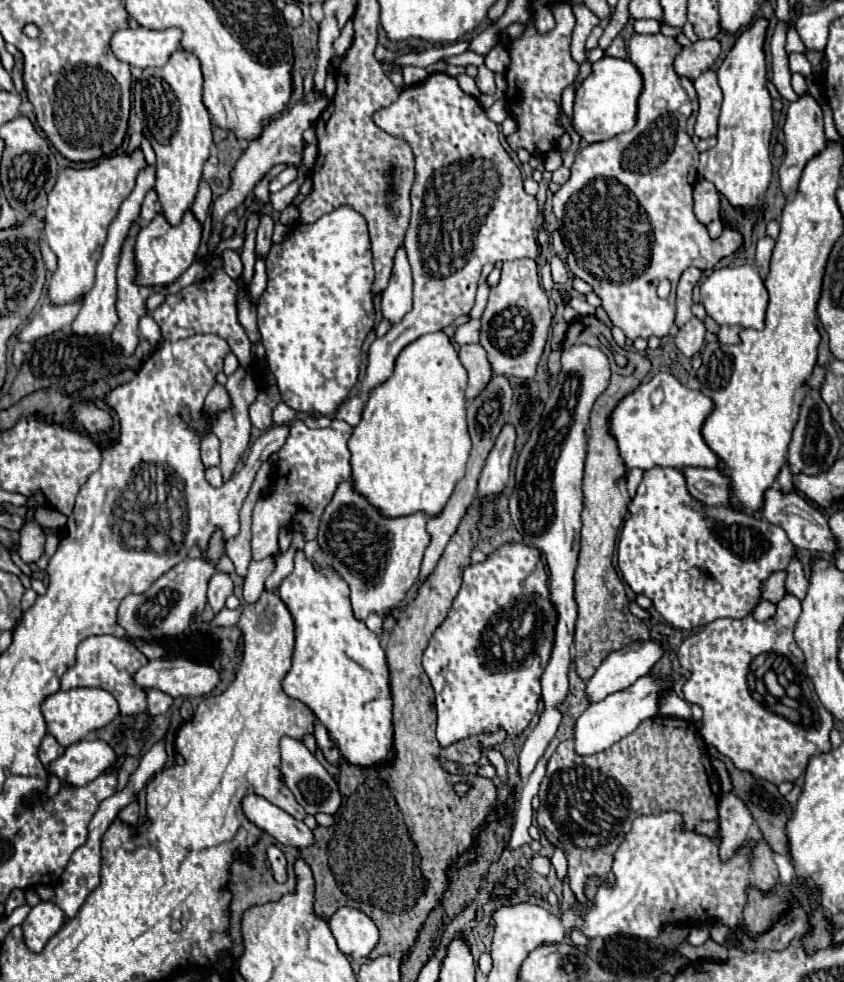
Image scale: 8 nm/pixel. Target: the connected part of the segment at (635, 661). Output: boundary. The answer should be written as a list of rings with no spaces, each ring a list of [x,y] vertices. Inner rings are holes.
[[[657,640],[631,642],[629,646],[611,652],[587,680],[585,698],[593,704],[625,686],[631,686],[637,678],[645,676],[661,656],[663,648]]]

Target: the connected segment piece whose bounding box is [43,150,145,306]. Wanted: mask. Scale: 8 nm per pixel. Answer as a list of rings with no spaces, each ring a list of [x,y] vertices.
[[[143,152],[133,156],[111,156],[83,168],[65,168],[59,172],[55,188],[49,192],[49,204],[45,208],[45,228],[49,248],[57,256],[57,268],[51,276],[47,298],[55,306],[79,302],[95,280],[95,266],[99,262],[107,228],[113,222],[119,206],[135,186],[137,170],[145,166]]]

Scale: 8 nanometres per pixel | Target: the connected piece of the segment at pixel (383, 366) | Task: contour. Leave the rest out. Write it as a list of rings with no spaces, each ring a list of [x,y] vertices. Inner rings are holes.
[[[445,72],[431,74],[425,82],[405,88],[395,104],[377,112],[375,122],[385,132],[405,138],[415,152],[417,176],[411,190],[413,214],[405,236],[407,260],[413,270],[413,308],[397,326],[391,326],[391,330],[383,338],[377,338],[369,346],[367,370],[361,382],[363,394],[369,394],[373,388],[381,386],[393,374],[395,360],[407,344],[415,342],[423,334],[439,332],[445,326],[451,326],[455,318],[469,314],[469,310],[475,304],[475,292],[485,264],[515,258],[537,260],[539,244],[535,228],[541,222],[535,196],[529,196],[523,190],[521,170],[499,142],[497,124],[487,118],[477,98],[465,94],[459,88],[457,78]]]

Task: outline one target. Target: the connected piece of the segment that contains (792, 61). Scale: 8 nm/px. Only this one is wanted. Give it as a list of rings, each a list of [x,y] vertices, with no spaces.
[[[789,54],[789,68],[791,68],[791,72],[803,74],[805,78],[809,78],[813,74],[811,62],[803,54]]]

